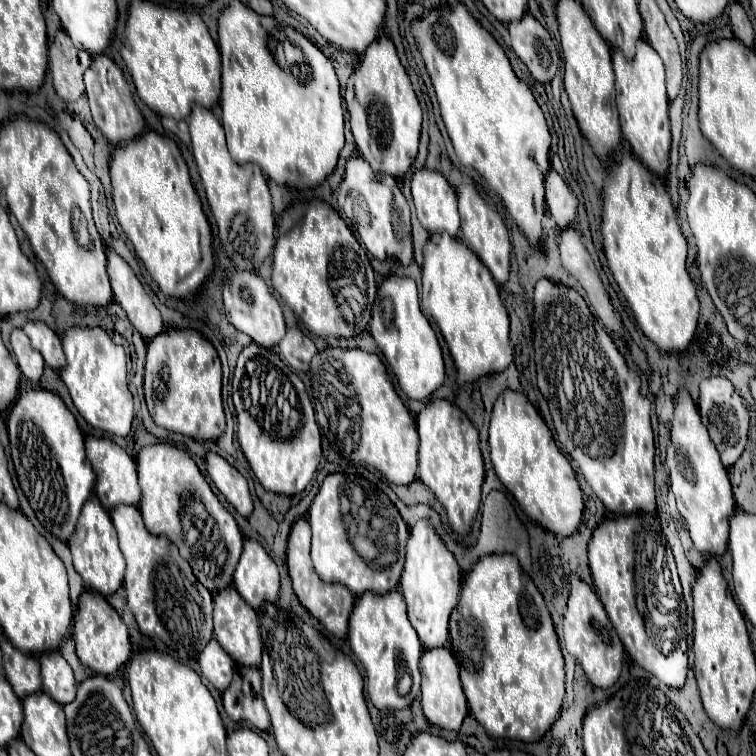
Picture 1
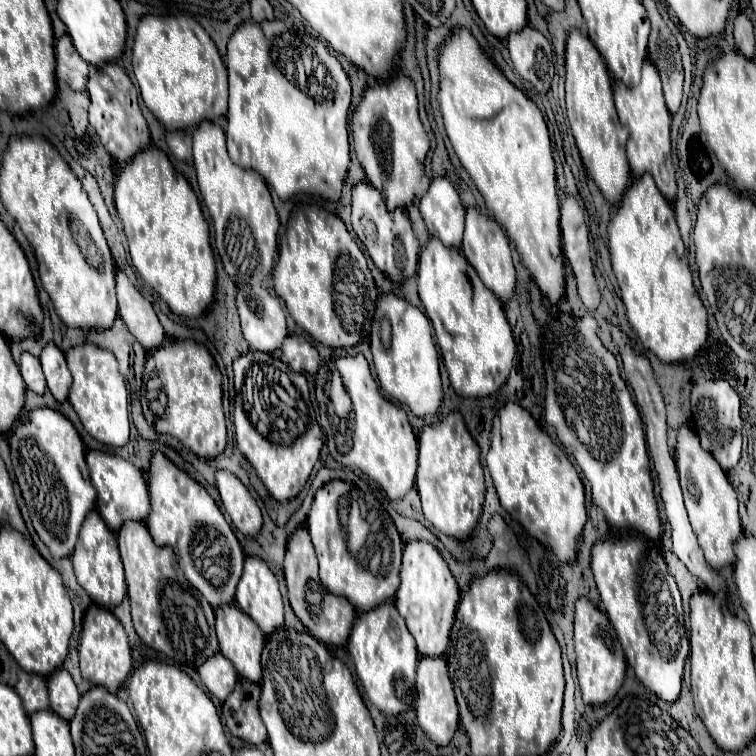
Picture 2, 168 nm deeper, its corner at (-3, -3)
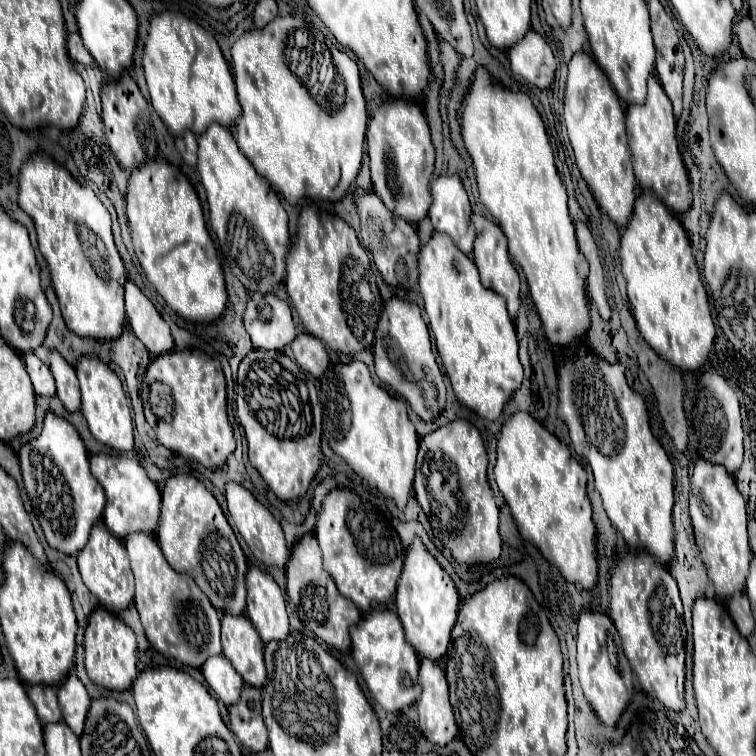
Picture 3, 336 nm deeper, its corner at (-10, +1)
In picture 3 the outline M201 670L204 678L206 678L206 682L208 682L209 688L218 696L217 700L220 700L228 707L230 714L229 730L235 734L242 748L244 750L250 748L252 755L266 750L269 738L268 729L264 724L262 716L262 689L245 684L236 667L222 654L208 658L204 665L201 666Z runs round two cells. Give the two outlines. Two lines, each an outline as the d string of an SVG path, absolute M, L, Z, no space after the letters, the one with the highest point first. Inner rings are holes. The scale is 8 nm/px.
M222 654L210 657L201 666L201 670L209 688L218 696L217 700L227 707L238 702L245 683L228 658Z
M245 684L238 702L228 707L229 730L235 734L244 750L252 750L252 755L268 748L268 729L262 716L262 700L261 688Z

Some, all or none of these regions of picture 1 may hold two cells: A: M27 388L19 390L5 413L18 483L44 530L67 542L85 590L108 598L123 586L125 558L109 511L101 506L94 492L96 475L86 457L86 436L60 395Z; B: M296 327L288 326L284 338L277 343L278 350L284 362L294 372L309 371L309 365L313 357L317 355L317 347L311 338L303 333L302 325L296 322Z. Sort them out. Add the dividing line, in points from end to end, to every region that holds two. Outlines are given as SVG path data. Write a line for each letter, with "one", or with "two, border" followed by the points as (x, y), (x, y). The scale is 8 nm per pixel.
A: two, border (93, 492), (80, 508), (75, 527), (67, 542)
B: one

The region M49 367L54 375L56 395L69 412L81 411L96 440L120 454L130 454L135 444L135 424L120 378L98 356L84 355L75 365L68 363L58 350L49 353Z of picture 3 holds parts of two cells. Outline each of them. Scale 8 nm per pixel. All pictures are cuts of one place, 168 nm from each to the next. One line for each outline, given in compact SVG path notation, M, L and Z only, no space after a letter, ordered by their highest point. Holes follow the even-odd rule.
M58 350L49 353L49 367L54 375L56 395L69 412L81 411L81 391L75 365L68 363Z
M94 355L80 357L75 369L81 391L81 414L87 422L90 433L96 440L119 451L120 454L130 454L135 444L136 429L130 400L127 399L120 378L107 363Z

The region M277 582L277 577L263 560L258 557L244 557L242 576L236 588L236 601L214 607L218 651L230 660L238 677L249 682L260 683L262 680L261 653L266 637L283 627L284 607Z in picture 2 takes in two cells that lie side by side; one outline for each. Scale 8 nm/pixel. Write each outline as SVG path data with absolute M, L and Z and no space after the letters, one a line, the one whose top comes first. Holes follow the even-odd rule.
M244 557L244 568L239 583L237 583L235 603L259 626L264 637L268 637L273 631L283 627L284 623L282 594L279 592L277 582L277 577L263 560L258 557Z
M235 602L214 607L214 620L218 638L218 651L223 654L223 657L230 660L238 677L249 682L260 683L262 680L261 653L266 637L261 633L259 626L245 612L240 610Z

